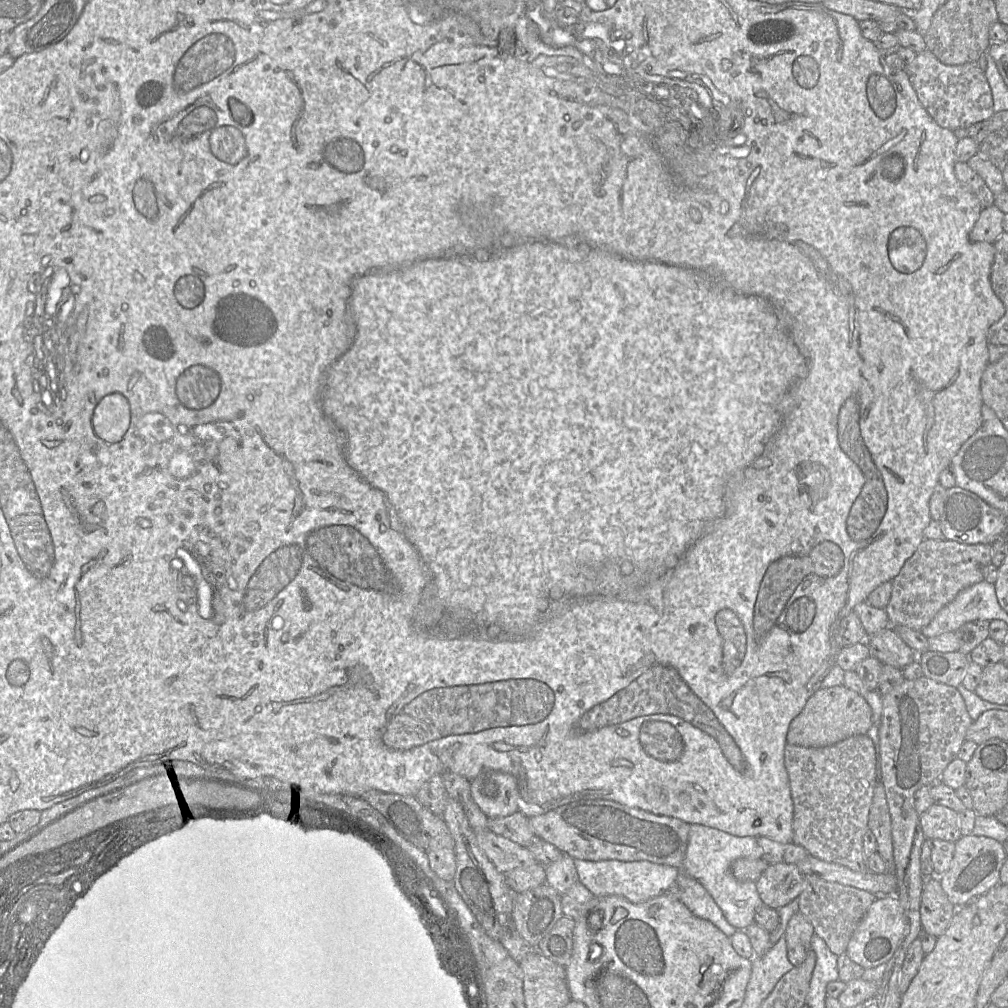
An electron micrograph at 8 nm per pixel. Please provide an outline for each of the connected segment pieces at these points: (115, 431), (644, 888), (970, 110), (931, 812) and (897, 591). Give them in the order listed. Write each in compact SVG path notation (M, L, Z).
M118 392L104 396L94 409L92 425L95 435L104 442L120 442L130 425L127 399Z
M574 860L581 883L594 897L619 896L631 903L640 904L662 893L675 891L675 884L680 873L680 867L651 863L648 861L621 862L609 861L581 861Z
M930 50L916 55L906 71L917 97L931 117L942 127L954 131L990 119L994 111L993 97L985 72L977 62L946 65Z
M934 803L919 815L919 821L926 839L956 843L962 837L959 829L959 814L945 806Z
M924 539L892 580L891 597L884 608L890 627L905 626L921 631L960 591L984 580L985 567L991 563L991 549L991 544L963 544L947 539Z

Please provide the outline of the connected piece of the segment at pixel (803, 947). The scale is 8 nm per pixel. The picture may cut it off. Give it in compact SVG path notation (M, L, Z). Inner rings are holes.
M799 911L792 916L786 928L785 938L787 958L794 967L800 966L806 960L814 934L812 924Z

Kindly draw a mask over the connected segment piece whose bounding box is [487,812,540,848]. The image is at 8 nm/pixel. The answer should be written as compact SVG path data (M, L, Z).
M521 812L504 818L488 818L488 830L527 848L536 837L529 825L528 818Z

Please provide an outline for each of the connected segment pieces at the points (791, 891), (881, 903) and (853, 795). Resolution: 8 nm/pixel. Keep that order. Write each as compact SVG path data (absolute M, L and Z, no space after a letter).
M796 864L768 865L756 881L756 889L763 903L775 910L796 899L805 886L803 875Z
M895 895L876 896L854 931L846 950L849 958L864 969L887 963L902 942L907 929L907 917Z
M867 734L855 735L831 746L818 748L786 744L784 765L793 801L792 843L822 861L843 865L856 872L871 872L863 854L863 837L868 829L877 774L876 752L870 737Z

